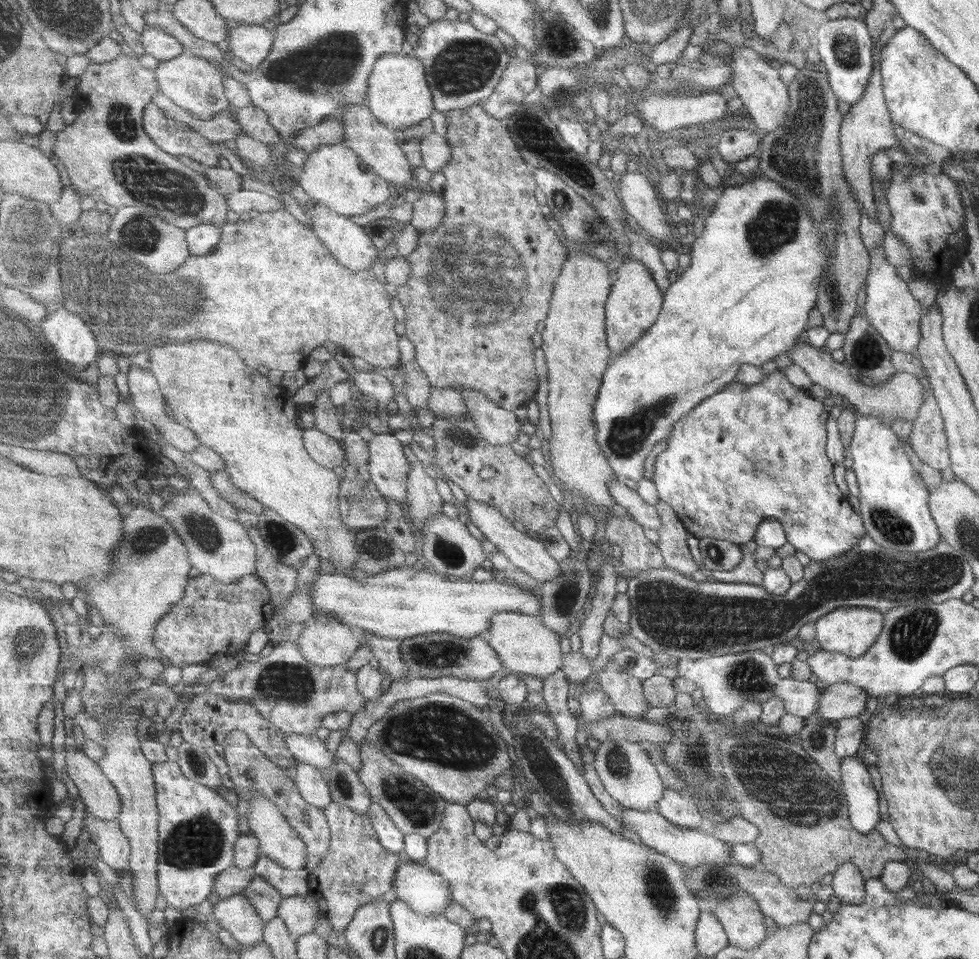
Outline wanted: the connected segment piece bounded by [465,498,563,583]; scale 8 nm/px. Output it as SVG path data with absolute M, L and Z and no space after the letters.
M468 498L466 501L467 516L469 525L473 528L478 535L485 536L502 554L505 554L511 563L515 564L517 568L524 571L526 574L536 578L539 582L544 583L552 581L561 575L561 565L559 561L555 560L549 550L545 548L544 544L527 536L523 532L519 532L517 528L513 528L513 524L493 506L489 504L483 504L483 502L477 502L473 498Z

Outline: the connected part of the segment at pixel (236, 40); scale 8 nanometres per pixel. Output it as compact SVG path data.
M232 24L227 43L235 57L257 70L272 53L274 34L271 25Z

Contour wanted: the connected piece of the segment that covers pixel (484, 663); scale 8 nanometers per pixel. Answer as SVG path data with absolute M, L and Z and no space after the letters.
M426 633L417 638L405 639L401 645L401 652L405 664L415 677L456 676L463 680L476 680L479 683L485 683L505 667L498 652L489 642L485 642L482 636L465 639L447 633Z

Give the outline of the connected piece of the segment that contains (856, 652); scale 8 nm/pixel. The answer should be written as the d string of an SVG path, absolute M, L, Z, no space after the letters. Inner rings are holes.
M840 607L830 610L815 620L814 640L827 652L843 653L849 658L861 656L877 639L883 622L883 616L875 609L865 607Z

